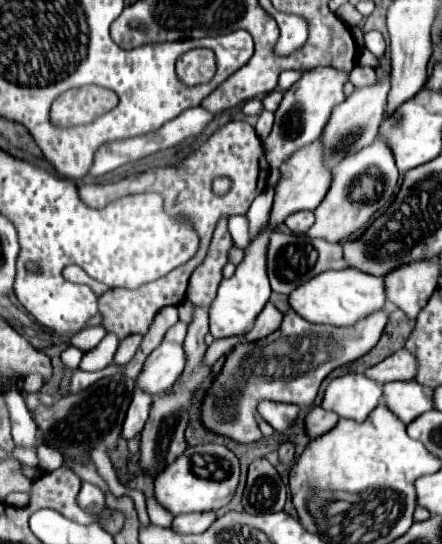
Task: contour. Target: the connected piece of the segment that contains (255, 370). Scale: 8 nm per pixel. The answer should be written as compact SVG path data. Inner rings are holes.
M289 310L283 316L283 324L279 330L255 342L243 340L227 354L221 372L215 376L211 388L201 402L201 424L209 432L227 436L239 444L251 444L261 440L263 434L255 418L259 400L311 406L323 378L331 370L367 354L381 338L385 324L387 312L383 310L367 316L351 328L311 324L295 310Z

